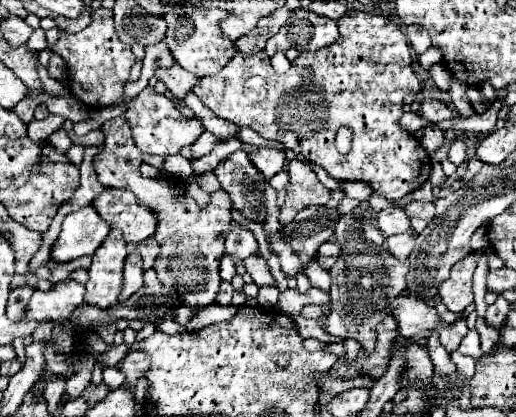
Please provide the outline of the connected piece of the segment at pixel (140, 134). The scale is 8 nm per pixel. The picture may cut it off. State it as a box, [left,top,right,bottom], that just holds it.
[123,88,205,156]

